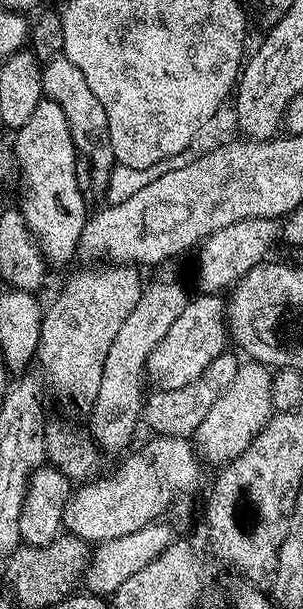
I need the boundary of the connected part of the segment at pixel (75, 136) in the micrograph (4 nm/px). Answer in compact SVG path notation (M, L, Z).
M63 55L44 62L41 70L41 92L48 100L59 103L63 115L67 115L67 127L71 127L71 139L78 154L89 161L93 172L92 188L104 190L109 183L109 176L114 167L113 152L111 151L111 135L107 123L107 111L99 99L95 99L87 79L83 79L83 71L71 63Z

